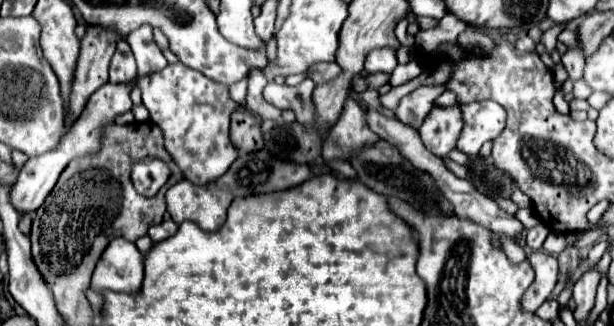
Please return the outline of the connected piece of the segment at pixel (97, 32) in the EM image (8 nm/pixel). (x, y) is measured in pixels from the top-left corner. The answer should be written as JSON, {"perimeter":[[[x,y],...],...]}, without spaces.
{"perimeter":[[[95,25],[87,29],[87,35],[81,39],[81,55],[77,59],[77,75],[73,77],[69,105],[65,107],[65,123],[73,123],[81,115],[89,95],[107,83],[107,71],[115,53],[115,43],[115,33]]]}

